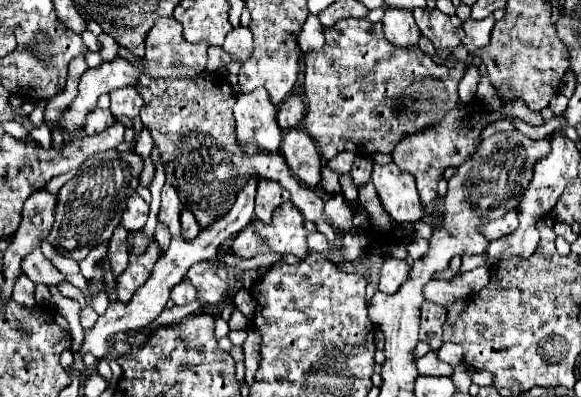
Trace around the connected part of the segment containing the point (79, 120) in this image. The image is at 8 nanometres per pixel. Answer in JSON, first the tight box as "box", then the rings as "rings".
{"box":[57,58,143,132],"rings":[[[115,58],[97,68],[87,68],[79,80],[79,96],[57,126],[67,128],[67,132],[81,130],[85,126],[85,116],[97,106],[101,94],[123,86],[133,86],[141,74],[143,68],[125,58]]]}

